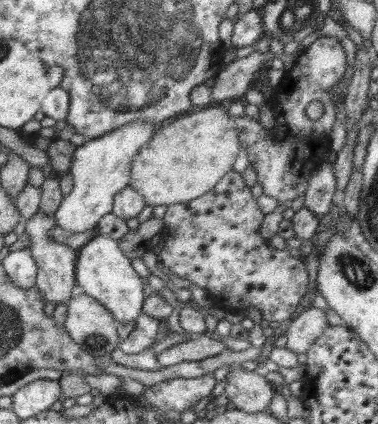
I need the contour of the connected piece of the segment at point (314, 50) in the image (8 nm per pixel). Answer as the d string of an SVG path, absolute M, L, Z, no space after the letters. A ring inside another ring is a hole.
M321 36L299 54L290 71L285 71L285 77L274 89L270 105L275 125L271 129L266 129L247 115L233 117L240 145L249 148L251 165L257 171L257 184L263 187L263 194L278 200L279 206L305 193L310 174L330 151L331 129L337 119L335 103L344 100L344 94L337 98L331 91L341 83L345 71L347 56L339 39ZM315 100L323 104L323 115L318 120L311 120L305 111L308 103Z

